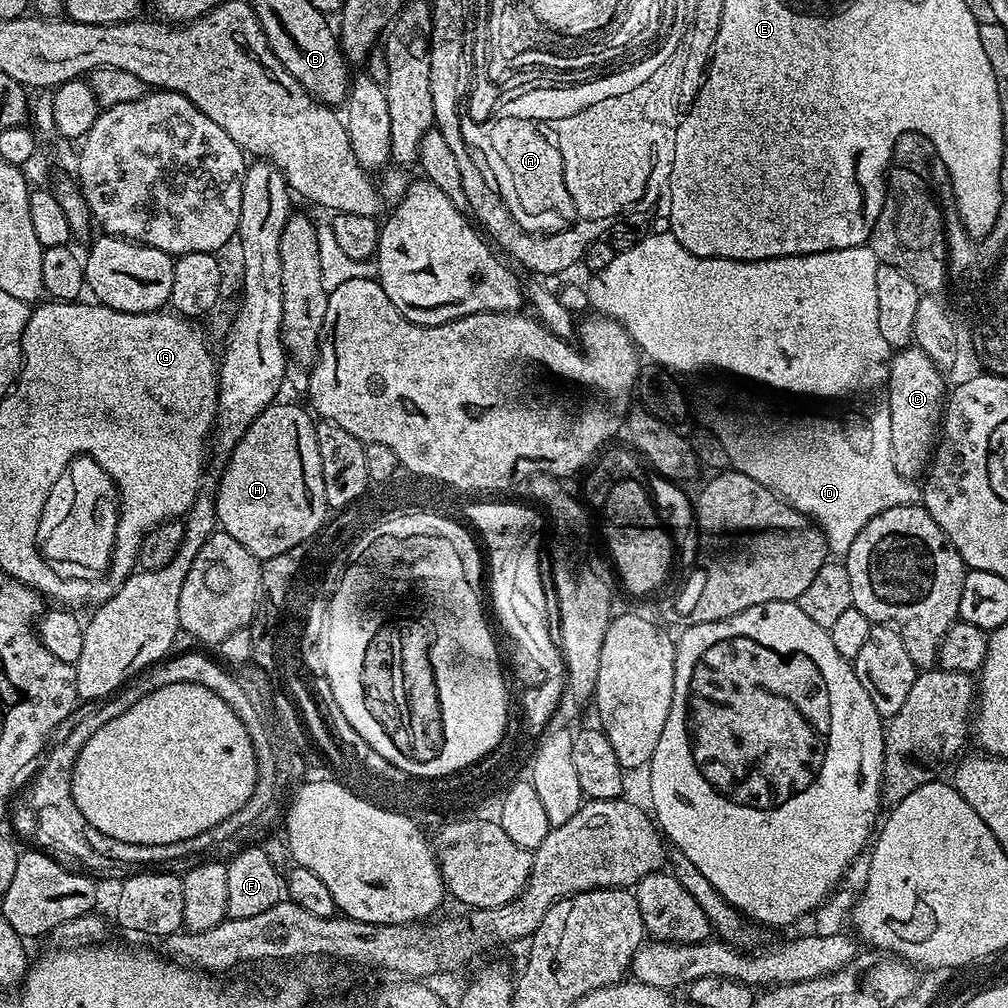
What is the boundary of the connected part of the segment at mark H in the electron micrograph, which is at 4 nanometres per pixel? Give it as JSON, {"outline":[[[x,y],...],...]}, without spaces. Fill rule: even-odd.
{"outline":[[[277,402],[262,410],[262,414],[254,418],[250,430],[242,434],[229,454],[223,465],[224,473],[220,476],[220,489],[214,492],[217,525],[223,532],[230,534],[234,542],[242,542],[242,546],[246,546],[246,550],[250,550],[250,554],[261,562],[285,554],[288,547],[303,541],[304,536],[309,536],[313,528],[322,526],[328,518],[322,459],[319,457],[316,437],[317,421],[310,415],[309,409],[305,408]]]}

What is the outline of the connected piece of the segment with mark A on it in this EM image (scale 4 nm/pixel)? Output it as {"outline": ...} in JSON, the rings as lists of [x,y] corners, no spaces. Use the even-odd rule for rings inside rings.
{"outline":[[[500,114],[491,120],[482,121],[481,124],[475,124],[470,118],[465,119],[464,140],[478,154],[486,154],[485,160],[490,160],[482,162],[483,167],[490,173],[496,189],[503,194],[504,207],[514,218],[514,222],[518,222],[518,226],[533,234],[560,234],[571,220],[577,219],[570,190],[566,190],[564,159],[559,143],[552,138],[542,142],[542,138],[538,138],[534,130],[526,126],[523,115]],[[500,126],[514,126],[518,136],[512,144],[498,146],[498,152],[494,138],[498,138]]]}

